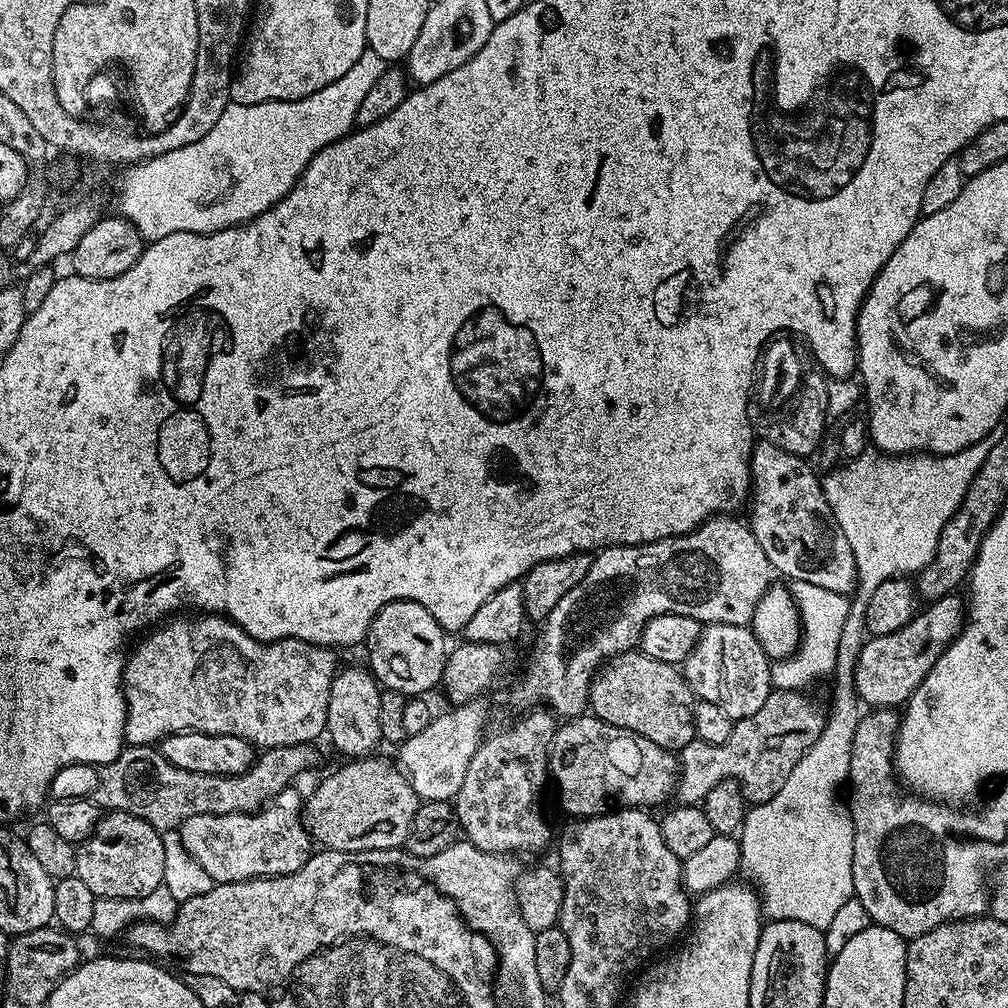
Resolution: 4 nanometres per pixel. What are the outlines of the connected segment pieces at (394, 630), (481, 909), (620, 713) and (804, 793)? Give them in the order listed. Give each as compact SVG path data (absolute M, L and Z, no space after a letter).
M395 600L382 610L370 622L368 634L366 637L366 649L368 648L367 667L373 676L376 677L376 683L387 690L398 690L405 698L413 696L424 696L432 687L439 685L444 678L444 671L450 659L450 640L449 633L444 631L443 626L422 606L413 600Z
M460 838L445 850L430 856L434 860L434 881L444 896L458 902L461 912L468 916L467 924L482 933L495 946L500 964L500 980L532 980L536 990L541 986L535 961L536 933L525 922L517 906L515 885L522 874L521 860L515 855L478 850L467 839Z
M639 650L623 652L605 661L588 691L588 703L591 715L597 716L610 726L618 726L622 730L630 730L642 738L650 738L658 746L669 750L684 748L696 739L694 730L694 706L696 700L690 686L686 682L683 671L673 664L658 662Z
M837 667L835 676L837 684L832 692L832 713L827 713L822 734L818 734L818 742L814 742L814 746L810 746L810 750L802 754L798 766L794 766L794 770L790 770L786 777L782 790L778 790L778 794L774 794L770 802L749 807L738 833L740 866L743 875L748 875L749 877L745 877L758 886L763 915L769 921L797 920L806 922L806 926L814 926L821 930L830 926L834 914L838 914L838 909L854 896L852 813L845 805L843 808L836 801L836 791L839 790L840 784L842 788L848 778L850 750L854 746L854 730L858 730L862 701L856 694L856 682L851 667Z

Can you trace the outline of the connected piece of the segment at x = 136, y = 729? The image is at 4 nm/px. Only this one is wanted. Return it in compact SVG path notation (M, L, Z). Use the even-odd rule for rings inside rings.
M188 614L185 616L188 616L185 620L172 618L163 626L149 631L143 637L145 640L141 642L140 648L134 649L135 647L133 647L130 655L124 661L124 701L128 707L124 739L129 745L156 746L166 737L173 736L175 732L205 732L211 736L237 736L257 749L263 750L265 748L277 748L278 746L312 744L316 742L319 736L323 737L325 735L328 727L330 686L334 682L338 671L337 653L333 649L323 648L321 644L311 644L301 640L269 640L267 642L255 640L250 638L250 634L246 634L233 620L229 620L226 616L215 614Z

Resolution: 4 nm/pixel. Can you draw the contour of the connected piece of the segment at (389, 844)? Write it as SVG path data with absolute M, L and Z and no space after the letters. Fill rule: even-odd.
M356 758L346 762L337 772L332 772L312 793L307 793L303 810L303 818L308 835L317 845L340 851L370 851L400 848L410 826L414 822L414 814L421 806L414 786L410 786L408 777L399 767L387 764L377 758Z

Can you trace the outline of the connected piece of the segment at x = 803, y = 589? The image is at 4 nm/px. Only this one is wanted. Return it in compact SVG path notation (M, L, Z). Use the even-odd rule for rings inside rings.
M795 580L791 583L792 596L799 608L801 624L801 640L796 654L772 664L772 685L779 691L799 691L814 680L828 675L839 663L838 654L845 630L848 630L849 606L848 596L825 590L822 586L811 585L810 582Z

